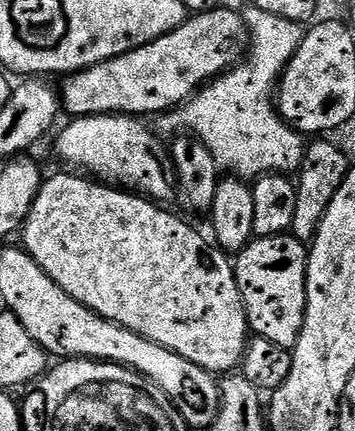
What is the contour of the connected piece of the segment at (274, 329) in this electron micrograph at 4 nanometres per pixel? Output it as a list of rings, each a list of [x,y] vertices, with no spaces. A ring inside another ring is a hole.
[[[292,233],[266,238],[254,237],[253,241],[236,255],[235,269],[249,329],[256,337],[272,340],[283,348],[292,350],[299,340],[307,304],[307,268],[309,251],[306,243]]]

